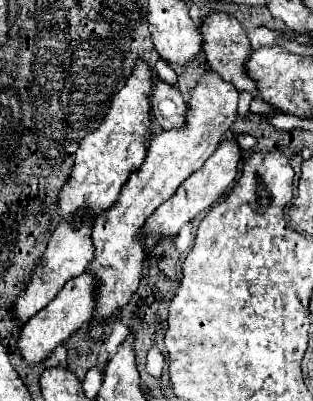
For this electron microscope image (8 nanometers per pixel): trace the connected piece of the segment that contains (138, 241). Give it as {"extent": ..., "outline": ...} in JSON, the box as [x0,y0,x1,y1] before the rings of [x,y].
{"extent":[87,69,239,339],"outline":[[[207,69],[191,91],[185,125],[179,129],[161,131],[153,137],[143,165],[139,167],[139,171],[133,171],[129,175],[117,203],[113,203],[111,209],[103,211],[103,215],[95,219],[91,235],[95,245],[95,259],[87,267],[87,271],[95,271],[95,275],[99,277],[97,309],[91,319],[89,333],[93,339],[99,339],[103,335],[101,321],[113,315],[119,307],[123,307],[139,285],[145,261],[143,225],[155,213],[155,209],[165,203],[177,191],[177,187],[191,173],[195,173],[205,163],[205,159],[219,147],[225,133],[237,119],[237,99],[239,93],[233,83],[223,81],[213,69]]]}

